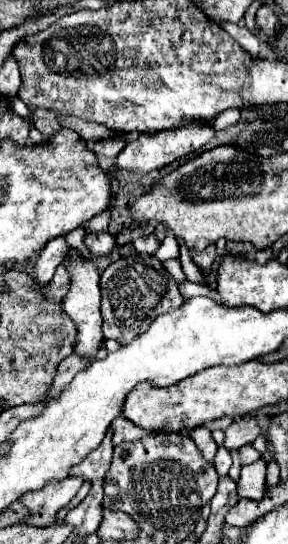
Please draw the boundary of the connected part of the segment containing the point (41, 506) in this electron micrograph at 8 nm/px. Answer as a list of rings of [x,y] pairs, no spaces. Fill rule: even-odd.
[[[64,478],[60,482],[52,482],[52,486],[46,486],[44,490],[28,492],[18,498],[28,508],[28,520],[22,520],[20,524],[32,524],[32,526],[52,526],[56,524],[56,514],[68,506],[68,502],[78,494],[82,486],[82,478]]]

